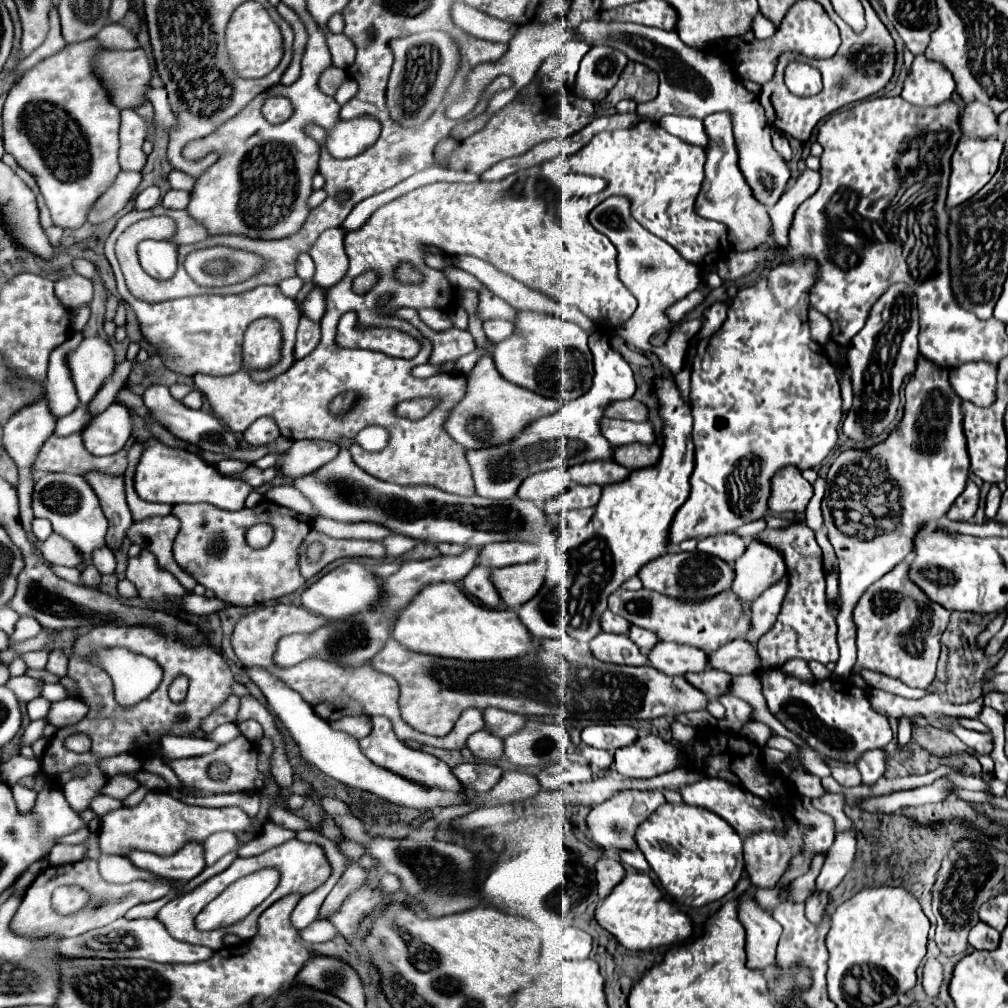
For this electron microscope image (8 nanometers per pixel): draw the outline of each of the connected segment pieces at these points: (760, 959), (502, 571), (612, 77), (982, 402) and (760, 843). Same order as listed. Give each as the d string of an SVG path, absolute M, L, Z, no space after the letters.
M752 894L740 896L738 916L746 930L746 954L750 968L766 968L776 958L776 944L782 926L772 918L772 912L760 908Z
M544 560L514 564L512 568L496 568L492 570L492 582L508 608L520 608L540 590L546 568Z
M592 46L580 62L574 94L596 102L604 100L618 82L626 64L628 58L620 50L612 46Z
M988 360L966 362L948 374L952 390L979 407L988 407L996 400L997 365Z
M792 818L784 836L778 836L776 832L772 830L762 830L762 832L756 832L752 836L744 836L744 870L748 872L750 876L750 882L752 886L756 888L774 888L778 884L778 880L782 878L782 874L788 870L790 866L790 860L798 854L804 852L804 826Z

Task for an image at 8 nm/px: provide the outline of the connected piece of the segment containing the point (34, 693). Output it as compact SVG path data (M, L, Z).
M18 676L18 678L10 678L6 682L6 686L16 694L20 704L28 704L32 698L38 698L42 682L30 678L30 676Z

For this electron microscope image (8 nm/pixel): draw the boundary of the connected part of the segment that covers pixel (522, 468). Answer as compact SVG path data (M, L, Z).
M592 334L588 344L594 354L594 384L590 392L584 396L566 402L556 414L534 420L516 440L496 446L484 448L476 452L468 452L466 458L472 468L476 494L486 498L512 498L522 484L524 478L550 470L550 468L570 468L588 460L614 460L614 446L602 436L600 422L604 418L604 408L616 400L628 400L636 392L636 382L632 376L630 364L610 348L608 338L600 334Z

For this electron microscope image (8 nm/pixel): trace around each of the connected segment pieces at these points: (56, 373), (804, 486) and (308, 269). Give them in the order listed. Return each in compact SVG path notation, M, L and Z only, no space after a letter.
M76 332L50 354L48 378L44 388L46 388L52 414L56 418L70 414L80 404L74 382L72 382L72 374L68 370L68 356L78 348L80 342L82 342L82 334Z
M784 468L784 472L772 478L772 500L768 506L772 514L804 512L812 494L812 484L804 480L796 468Z
M300 254L300 260L298 260L296 268L298 268L298 276L304 280L304 286L302 286L302 290L298 292L298 296L296 296L296 304L300 306L300 304L302 304L302 300L306 298L306 294L314 288L314 284L312 284L312 276L314 276L314 262L312 262L312 258L310 258L308 254Z

